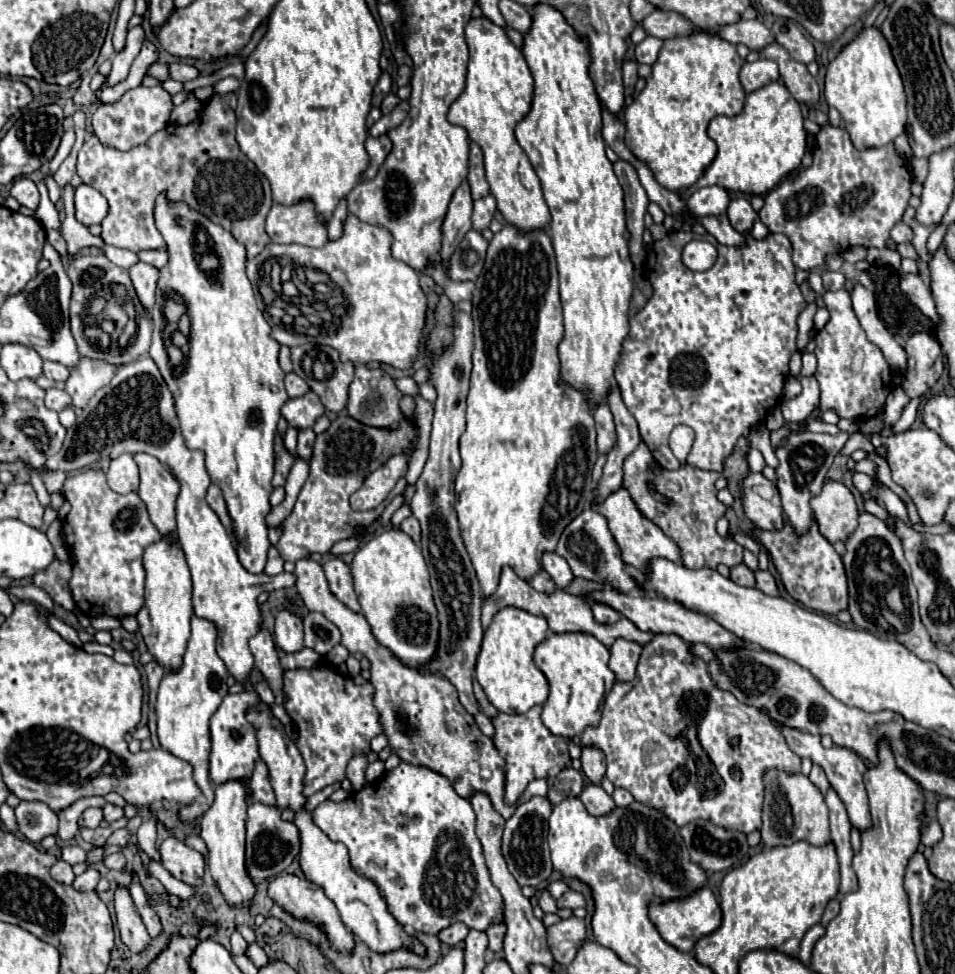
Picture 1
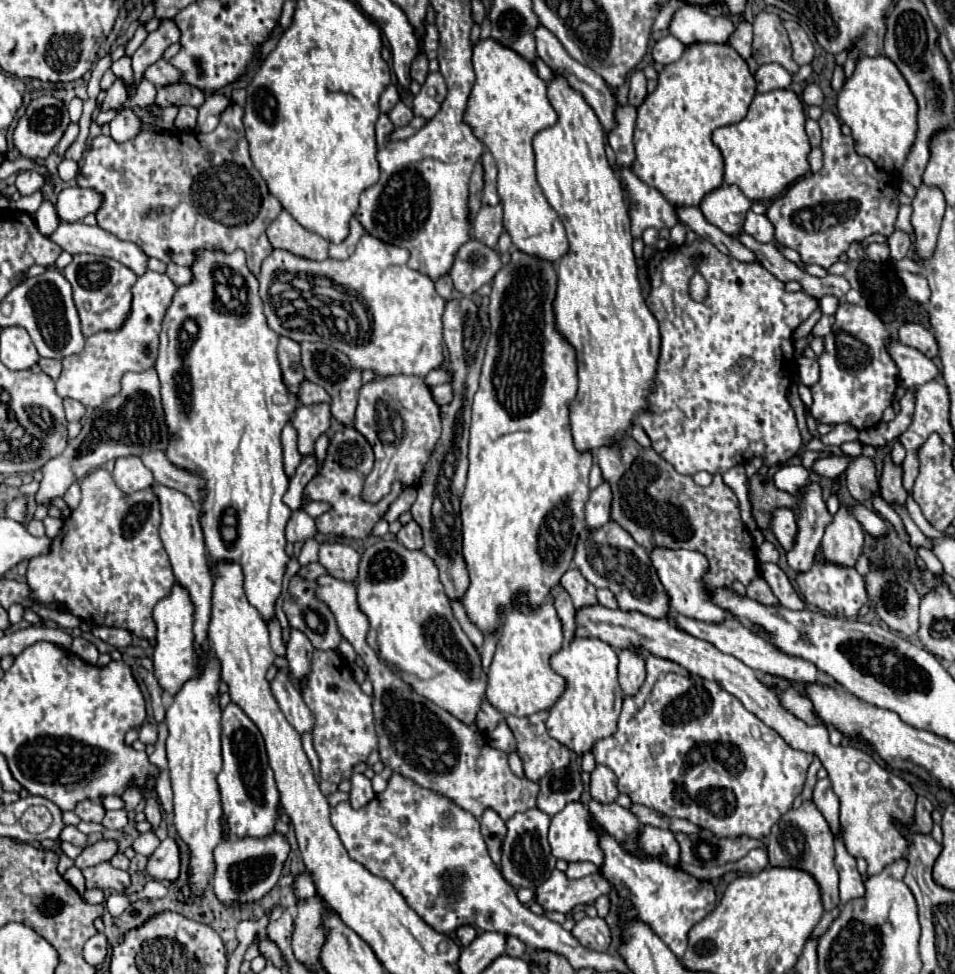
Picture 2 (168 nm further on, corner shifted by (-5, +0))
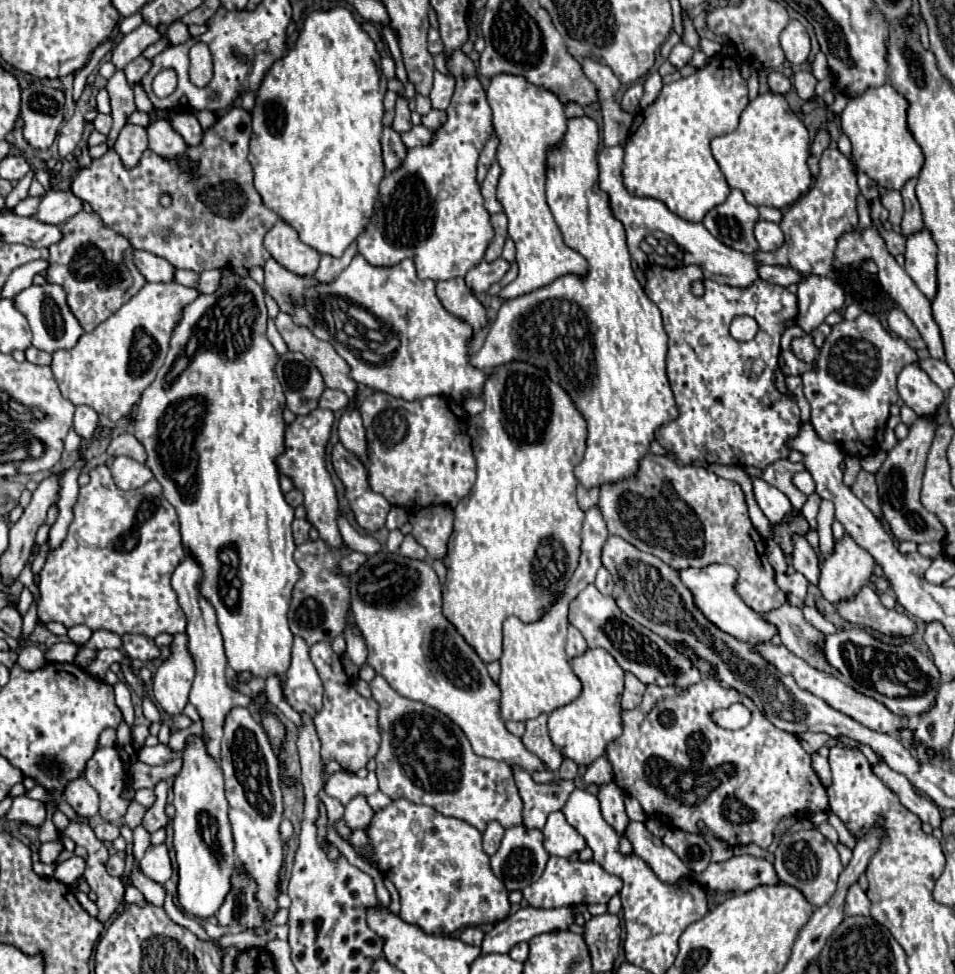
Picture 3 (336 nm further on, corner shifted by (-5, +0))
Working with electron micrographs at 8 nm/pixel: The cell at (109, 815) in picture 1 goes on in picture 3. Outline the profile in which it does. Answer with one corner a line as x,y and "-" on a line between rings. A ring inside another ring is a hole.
99,823
95,827
95,835
101,839
101,841
115,841
121,833
119,833
119,827
115,823

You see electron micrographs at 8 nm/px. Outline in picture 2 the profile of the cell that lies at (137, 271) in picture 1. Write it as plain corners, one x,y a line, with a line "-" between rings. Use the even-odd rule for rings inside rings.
147,271
137,279
131,291
133,303
129,319
125,319
125,323
115,331
99,331
97,335
87,337
85,349
81,353
63,359
63,371
55,383
57,395
77,399
87,409
97,409
101,403
117,395
121,389
121,377
125,373
141,373
155,365
161,321
165,317
165,307
169,307
173,299
173,291
177,291
177,285
163,273

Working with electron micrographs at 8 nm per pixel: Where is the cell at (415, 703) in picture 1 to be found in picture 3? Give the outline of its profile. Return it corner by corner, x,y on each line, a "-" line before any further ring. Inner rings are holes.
375,675
369,687
379,705
381,747
375,761
379,789
385,795
429,805
443,815
471,823
479,831
489,821
499,821
505,829
523,821
523,799
505,761
475,755
459,725
425,703
401,697
381,675

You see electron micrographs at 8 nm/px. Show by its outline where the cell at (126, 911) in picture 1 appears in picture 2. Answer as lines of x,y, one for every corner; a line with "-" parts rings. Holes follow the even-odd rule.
103,861
99,865
93,865
83,871
87,889
113,889
113,891
125,891
131,883
129,873
121,873
119,869
111,867
109,861

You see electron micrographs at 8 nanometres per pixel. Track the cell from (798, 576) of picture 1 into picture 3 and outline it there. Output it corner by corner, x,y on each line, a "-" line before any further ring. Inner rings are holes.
863,587
853,599
841,601
837,605
837,613
849,623
865,629
877,629
881,633
911,635
915,631
915,623
905,613
883,607
877,591
871,587

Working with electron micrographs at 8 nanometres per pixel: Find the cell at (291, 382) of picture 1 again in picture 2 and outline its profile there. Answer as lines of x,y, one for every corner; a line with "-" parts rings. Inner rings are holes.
305,381
305,383
301,385
299,399
301,399
301,403
303,403
303,405
315,405
315,403
331,403
331,399
329,399
329,393
327,393
323,387
319,387
319,385
311,383
311,381

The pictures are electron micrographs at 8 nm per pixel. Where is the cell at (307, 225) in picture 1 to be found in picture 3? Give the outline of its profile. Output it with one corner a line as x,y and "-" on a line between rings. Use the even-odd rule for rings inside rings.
277,219
267,231
265,247
285,269
297,275
313,275
319,267
319,251
301,243
297,231
283,219

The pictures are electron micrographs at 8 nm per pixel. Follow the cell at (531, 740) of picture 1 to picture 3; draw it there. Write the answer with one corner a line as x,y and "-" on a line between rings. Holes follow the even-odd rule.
545,713
535,717
535,719
525,721
525,733
523,733
521,741
523,741
527,751
537,755
545,763
547,769
551,769
551,771
559,769
559,765
563,761
563,755
561,755
561,751
549,739
547,715

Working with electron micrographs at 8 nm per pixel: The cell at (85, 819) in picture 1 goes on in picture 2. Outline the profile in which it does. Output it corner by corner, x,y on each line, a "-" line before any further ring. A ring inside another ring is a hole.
83,799
81,803
77,803
77,807
73,809
77,813
79,819
83,821
93,821
93,823
101,823
103,815
105,815
105,809
101,803
97,801
91,801
91,799

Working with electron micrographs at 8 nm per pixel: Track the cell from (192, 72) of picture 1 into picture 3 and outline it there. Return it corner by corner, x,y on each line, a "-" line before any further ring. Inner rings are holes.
137,57
133,59
127,67
125,67
125,75
127,75
127,81
129,83
139,83
151,69
151,61
145,59
145,57

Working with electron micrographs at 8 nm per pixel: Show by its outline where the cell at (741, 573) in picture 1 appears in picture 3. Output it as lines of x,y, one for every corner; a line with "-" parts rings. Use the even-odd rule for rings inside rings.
783,603
781,607
769,611
767,619
769,619
769,623
773,623
777,627
777,631
781,635
781,643
791,653
805,659
813,667
829,671
835,677
839,677
837,671
833,671
833,667
829,667
829,663
825,663
825,659
821,659
821,653
817,651
817,645
813,643
813,639
817,639
817,635
821,635
821,633
803,619
803,613
799,607
791,605
791,603

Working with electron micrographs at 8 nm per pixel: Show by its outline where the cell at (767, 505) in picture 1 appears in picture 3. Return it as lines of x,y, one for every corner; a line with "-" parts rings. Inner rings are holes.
793,535
793,567
797,571
801,571
809,583
817,585
819,581
819,561
817,555
813,551
813,547
807,543
807,539
803,535

